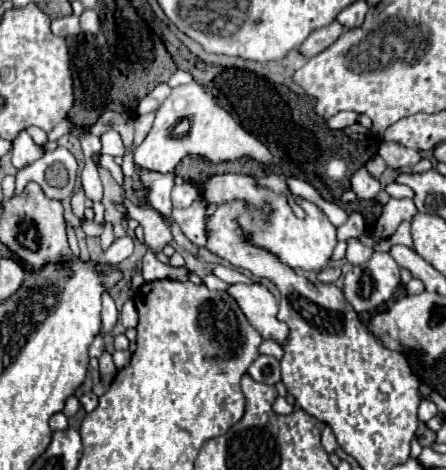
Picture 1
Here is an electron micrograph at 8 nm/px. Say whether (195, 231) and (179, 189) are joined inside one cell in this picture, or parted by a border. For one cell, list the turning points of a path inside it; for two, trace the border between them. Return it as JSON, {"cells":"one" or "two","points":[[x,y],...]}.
{"cells":"two","points":[[174,208],[189,208],[199,198],[200,195]]}

